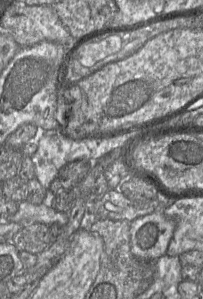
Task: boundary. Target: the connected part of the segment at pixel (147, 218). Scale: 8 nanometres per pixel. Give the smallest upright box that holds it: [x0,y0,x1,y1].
[130,210,175,261]

